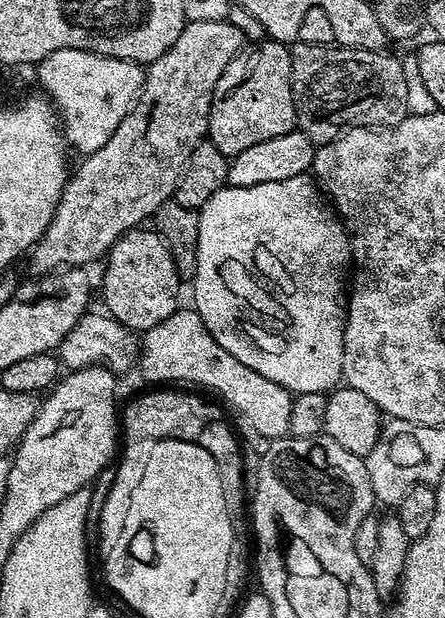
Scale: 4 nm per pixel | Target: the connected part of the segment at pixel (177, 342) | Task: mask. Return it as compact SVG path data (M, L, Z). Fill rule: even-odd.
M180 307L179 311L174 312L169 318L165 318L165 322L142 333L137 368L138 371L143 371L144 378L151 383L148 384L151 386L193 386L189 384L196 384L195 388L199 390L212 388L220 396L215 395L220 401L228 400L233 407L239 408L240 414L244 416L242 419L265 436L282 438L291 431L289 418L291 417L292 393L282 388L277 382L269 382L269 378L265 378L261 374L257 374L257 370L245 366L245 362L237 362L237 358L233 358L233 354L229 354L229 350L225 350L219 345L213 338L213 334L209 334L205 322L194 307Z

